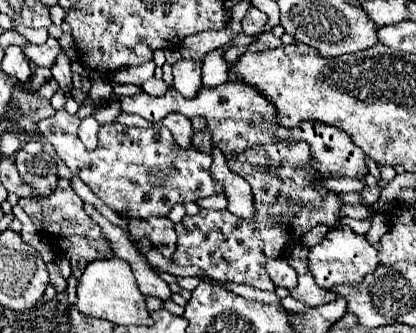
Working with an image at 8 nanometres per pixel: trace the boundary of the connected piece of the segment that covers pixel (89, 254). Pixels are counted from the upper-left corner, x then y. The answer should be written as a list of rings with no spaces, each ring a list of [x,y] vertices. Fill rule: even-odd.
[[[59,178],[55,192],[47,198],[23,198],[19,200],[19,206],[25,210],[25,214],[33,220],[33,224],[39,228],[43,236],[49,238],[53,250],[57,249],[59,256],[69,260],[71,272],[75,272],[75,278],[81,278],[83,268],[91,260],[99,258],[109,258],[109,242],[103,238],[101,228],[85,214],[83,210],[83,200],[71,188],[71,183],[65,178]]]

